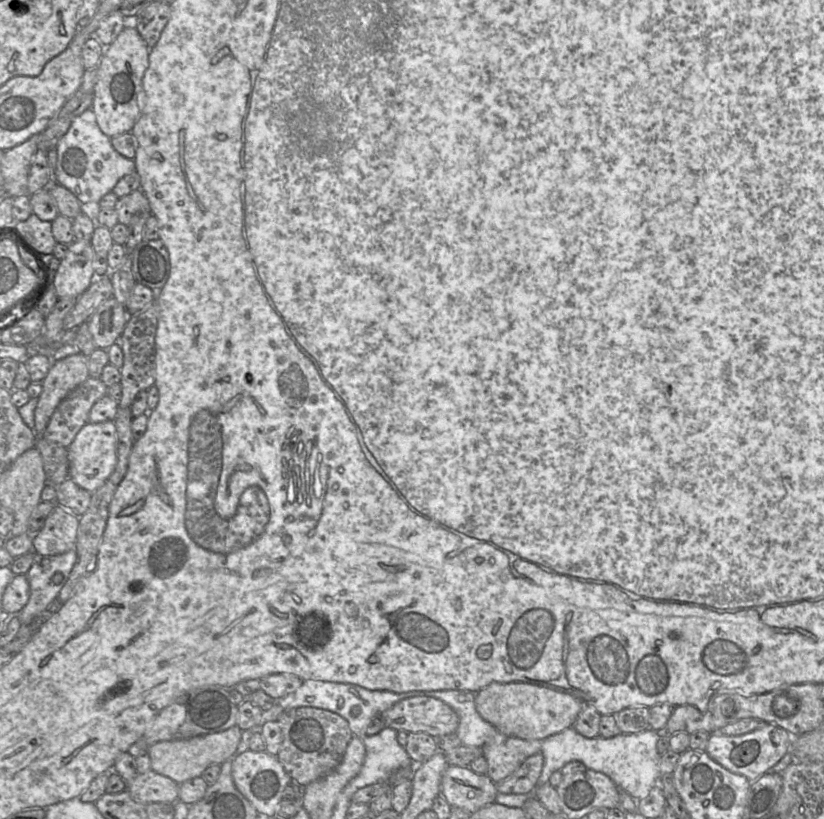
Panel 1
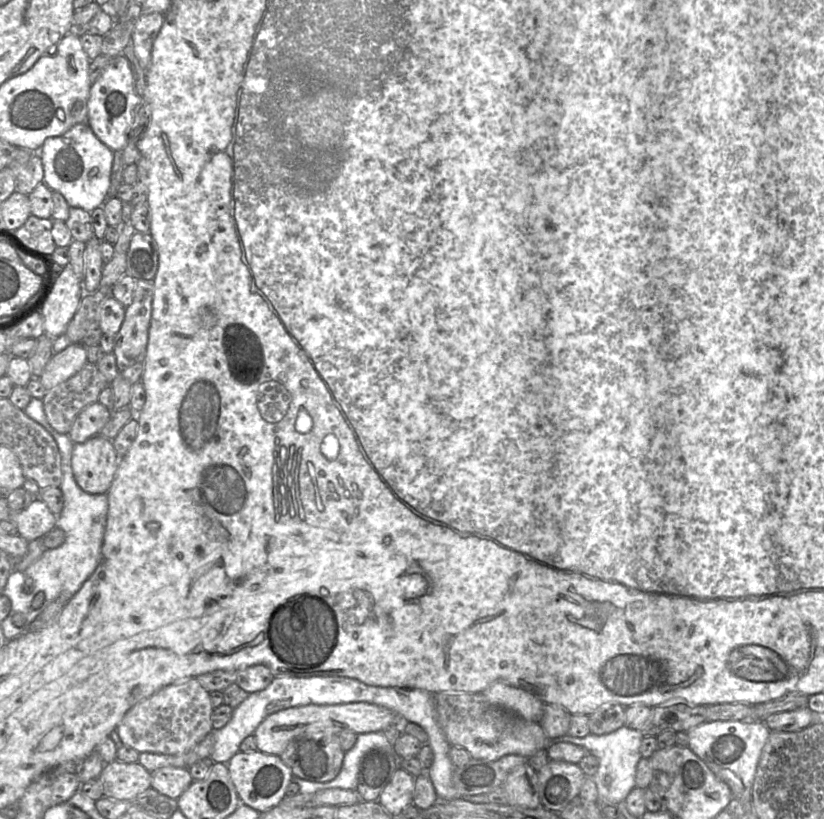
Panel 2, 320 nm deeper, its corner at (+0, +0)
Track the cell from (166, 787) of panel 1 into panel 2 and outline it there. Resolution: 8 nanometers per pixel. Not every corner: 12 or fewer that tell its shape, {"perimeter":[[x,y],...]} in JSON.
{"perimeter":[[115,759],[98,779],[113,801],[134,799],[151,787],[138,762]]}

